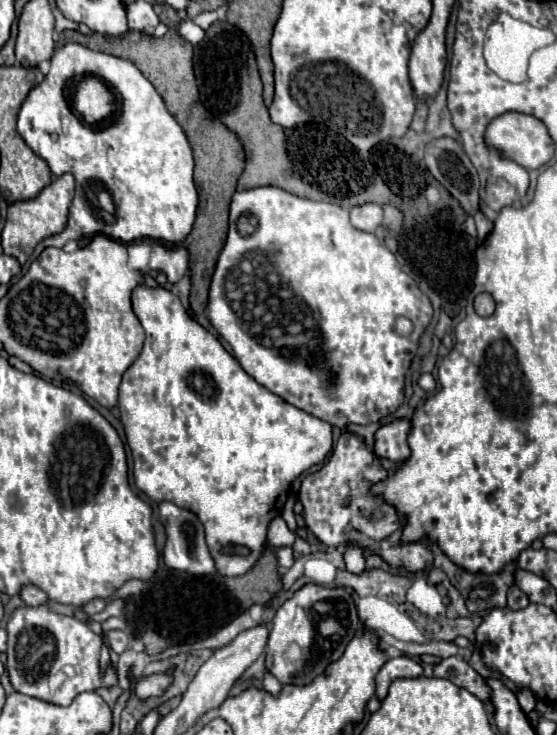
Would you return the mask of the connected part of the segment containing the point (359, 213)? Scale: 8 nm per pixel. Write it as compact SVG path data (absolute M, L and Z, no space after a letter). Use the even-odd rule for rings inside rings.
M376 202L354 206L350 210L352 226L358 230L364 230L364 232L376 232L376 228L382 224L382 218L384 218L382 206Z

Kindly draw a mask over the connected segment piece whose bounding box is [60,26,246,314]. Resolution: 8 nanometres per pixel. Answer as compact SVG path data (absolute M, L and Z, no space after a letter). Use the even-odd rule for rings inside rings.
M168 26L168 34L162 38L150 38L144 32L126 32L124 36L102 36L102 34L80 34L78 30L62 32L62 42L78 42L92 50L100 50L106 54L114 54L130 60L144 72L144 76L152 82L158 94L164 98L170 114L182 126L192 150L194 150L194 182L200 188L200 204L196 212L196 222L192 232L186 236L184 244L190 252L190 308L194 314L204 314L208 306L208 292L212 272L216 268L218 254L222 252L226 234L228 234L228 208L232 194L236 192L236 182L244 170L244 148L238 136L228 130L218 118L210 116L210 112L200 104L200 94L196 92L196 76L192 72L192 50L194 46L178 34L176 26Z

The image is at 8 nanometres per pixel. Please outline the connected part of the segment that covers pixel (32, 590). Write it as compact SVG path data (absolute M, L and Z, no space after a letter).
M24 586L20 592L20 598L28 604L28 606L44 606L50 602L50 598L46 596L44 590L36 588L36 586Z

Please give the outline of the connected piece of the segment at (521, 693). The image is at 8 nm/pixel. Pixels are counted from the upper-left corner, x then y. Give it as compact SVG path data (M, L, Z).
M527 688L519 689L517 691L516 697L520 704L520 707L526 714L533 711L537 703L537 698L531 690Z

